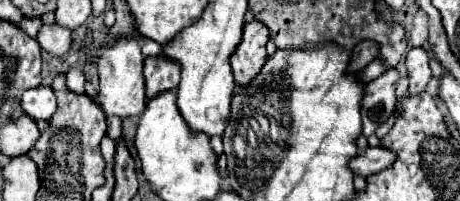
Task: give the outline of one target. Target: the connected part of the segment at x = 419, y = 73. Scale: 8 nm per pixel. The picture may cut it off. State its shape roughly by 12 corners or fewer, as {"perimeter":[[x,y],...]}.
{"perimeter":[[425,48],[407,52],[409,94],[429,84],[431,68]]}

